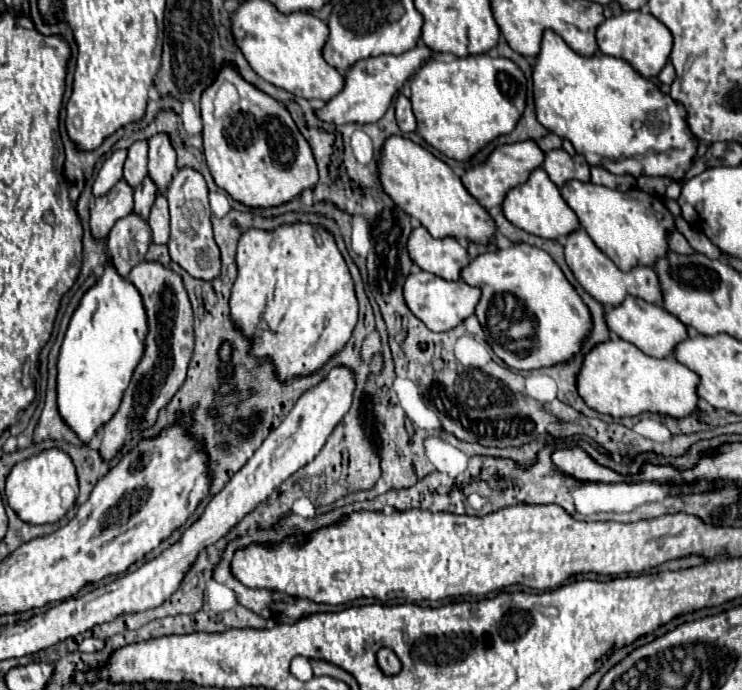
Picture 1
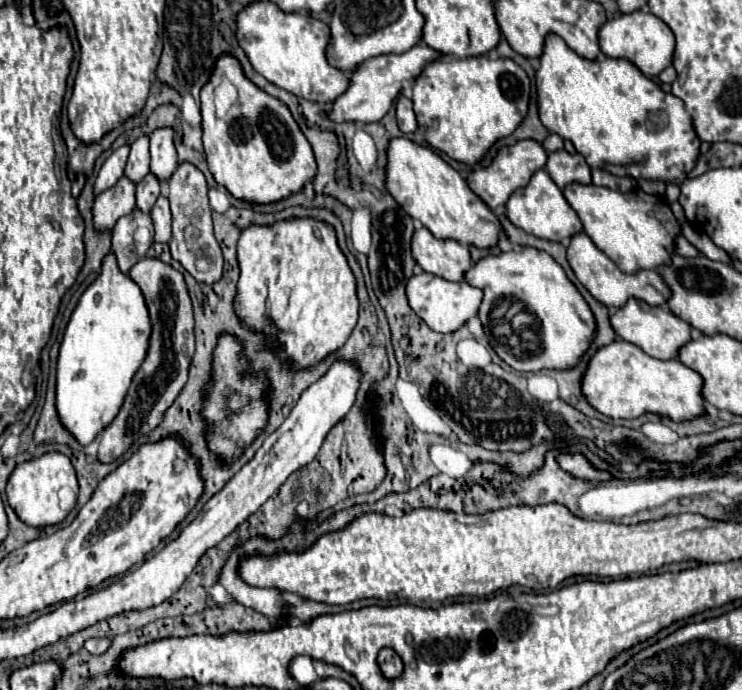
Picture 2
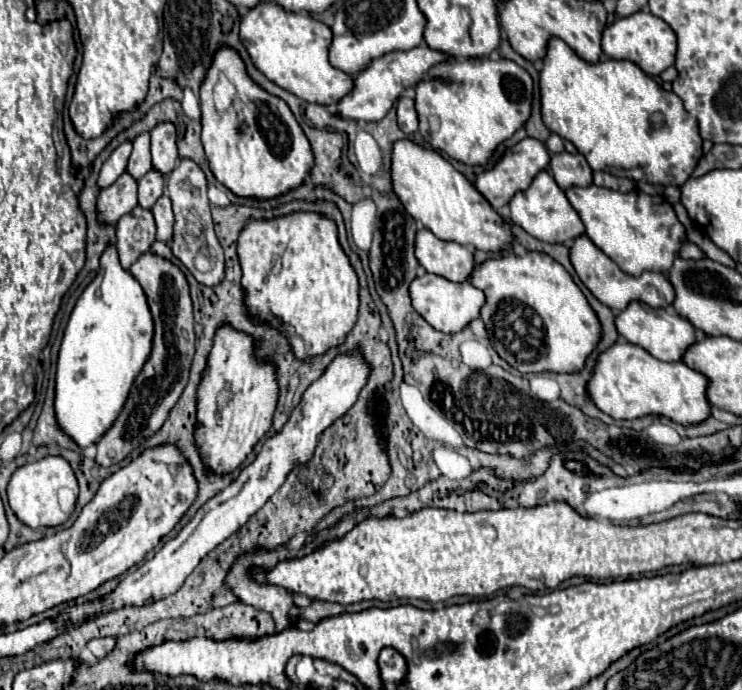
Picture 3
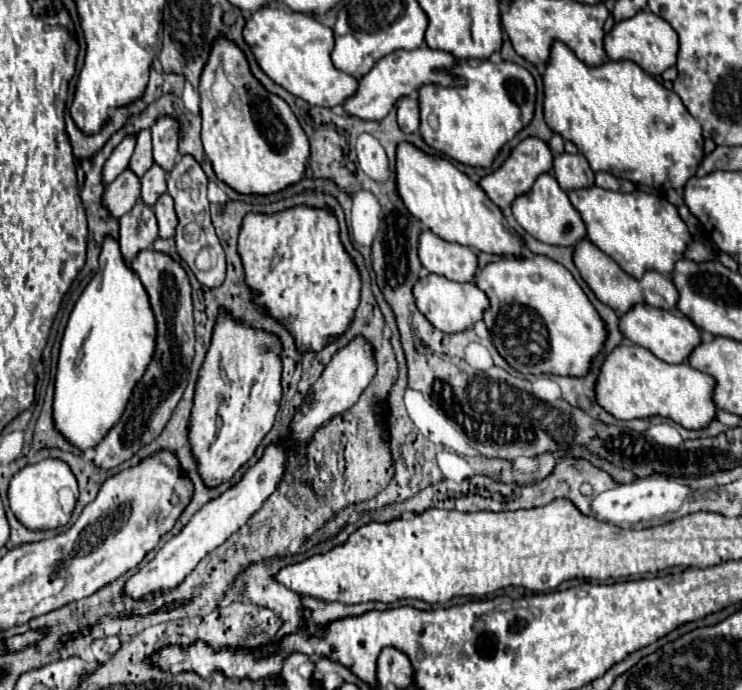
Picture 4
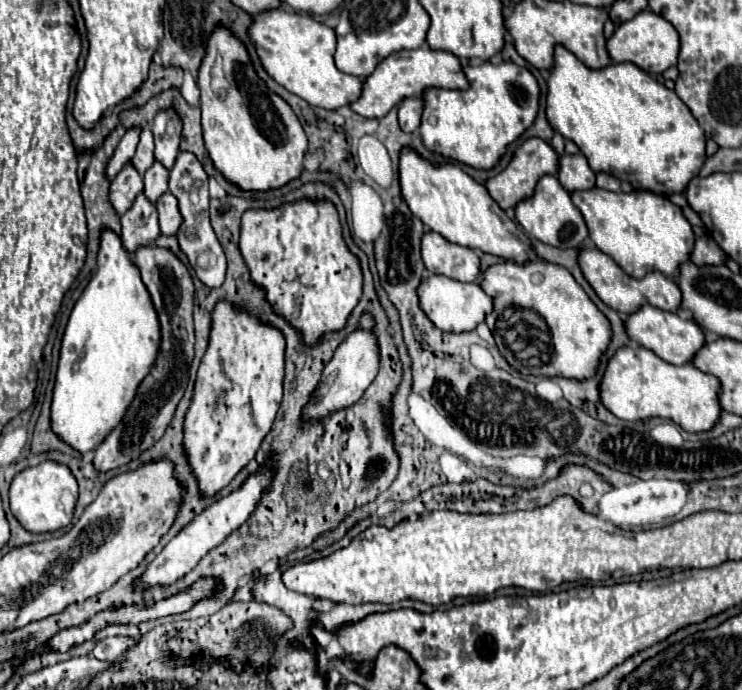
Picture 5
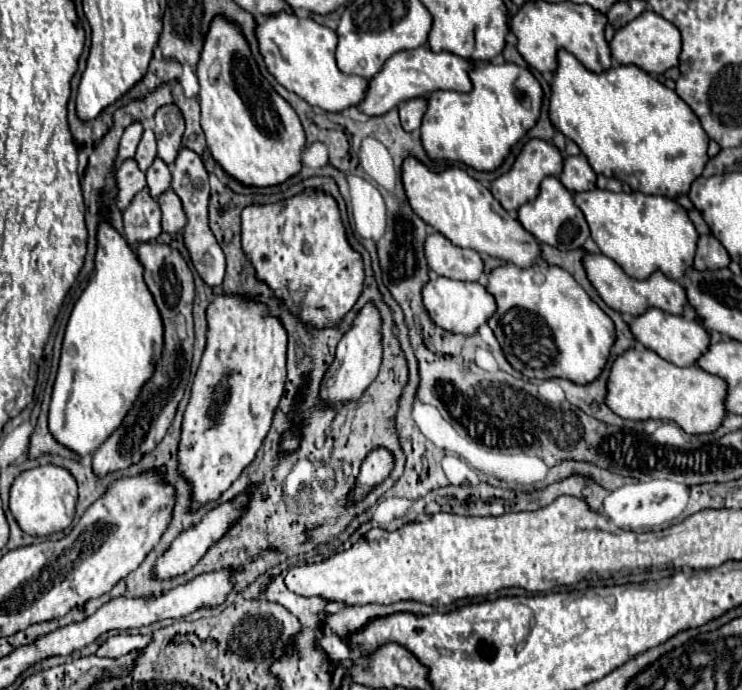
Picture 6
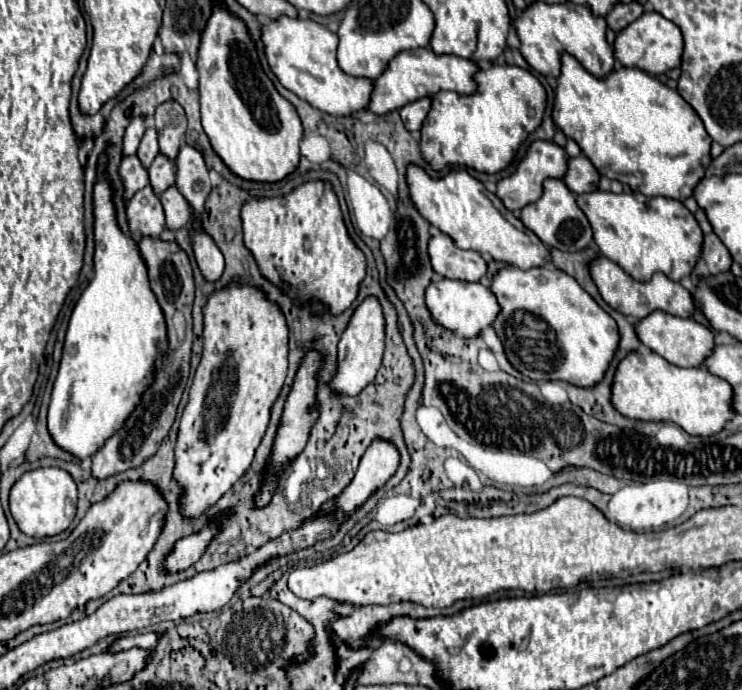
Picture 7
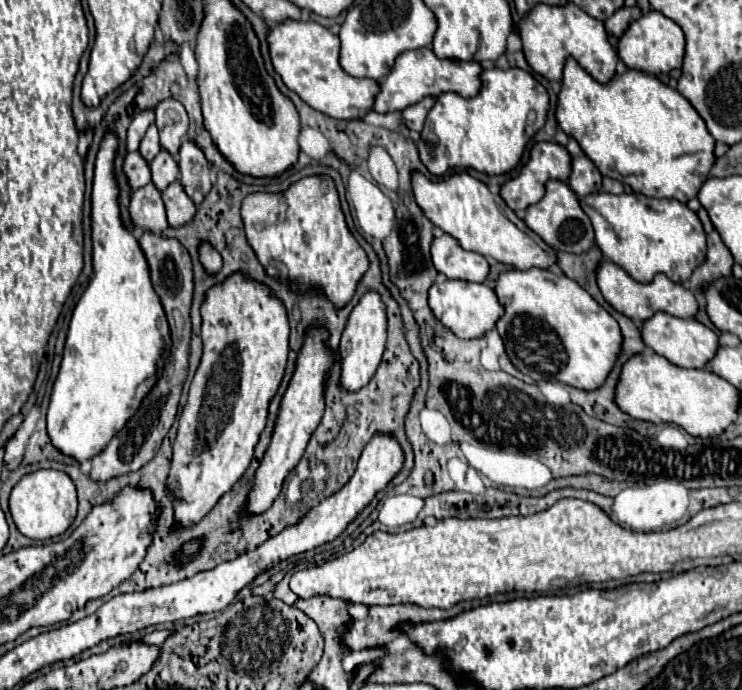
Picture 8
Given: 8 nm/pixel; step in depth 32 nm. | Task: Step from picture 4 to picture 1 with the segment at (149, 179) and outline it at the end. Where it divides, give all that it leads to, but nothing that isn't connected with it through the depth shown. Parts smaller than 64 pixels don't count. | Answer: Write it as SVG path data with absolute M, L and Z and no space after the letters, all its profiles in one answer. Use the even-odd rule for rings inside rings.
M144 178L144 182L134 190L134 214L140 218L148 218L154 200L156 200L156 186L152 184L152 180Z

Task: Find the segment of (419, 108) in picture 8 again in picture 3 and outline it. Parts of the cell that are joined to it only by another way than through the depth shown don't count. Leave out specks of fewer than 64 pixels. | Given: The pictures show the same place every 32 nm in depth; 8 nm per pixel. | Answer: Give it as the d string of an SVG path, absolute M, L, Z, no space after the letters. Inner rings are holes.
M402 96L398 100L398 126L404 134L412 134L418 130L418 116L416 116L416 110L414 110L414 100L412 98L406 98Z

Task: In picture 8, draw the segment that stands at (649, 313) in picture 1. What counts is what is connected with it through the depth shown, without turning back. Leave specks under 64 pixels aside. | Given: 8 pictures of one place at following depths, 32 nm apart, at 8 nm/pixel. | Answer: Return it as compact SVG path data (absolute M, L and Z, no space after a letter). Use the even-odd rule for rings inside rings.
M656 312L648 320L644 320L640 326L640 336L648 348L652 348L656 354L664 356L668 362L682 368L704 368L718 348L716 332L712 332L710 328L696 320L676 318L666 312Z

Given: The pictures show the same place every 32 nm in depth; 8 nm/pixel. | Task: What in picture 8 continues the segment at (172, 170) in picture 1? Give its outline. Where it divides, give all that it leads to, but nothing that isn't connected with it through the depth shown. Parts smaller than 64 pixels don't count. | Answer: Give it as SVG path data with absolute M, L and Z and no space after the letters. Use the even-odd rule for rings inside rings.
M164 100L156 106L156 126L160 132L160 146L176 156L182 138L188 130L188 116L178 100Z

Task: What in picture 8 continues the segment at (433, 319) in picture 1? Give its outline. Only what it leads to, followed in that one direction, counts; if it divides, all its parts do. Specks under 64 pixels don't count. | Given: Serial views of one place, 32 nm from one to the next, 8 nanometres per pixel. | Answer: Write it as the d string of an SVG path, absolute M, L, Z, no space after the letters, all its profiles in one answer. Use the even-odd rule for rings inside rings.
M438 278L430 290L428 290L428 306L434 312L436 320L440 320L446 328L450 328L458 338L480 338L486 330L496 326L496 320L500 318L500 302L496 300L496 294L492 288L484 284L464 282L464 280L446 280Z

